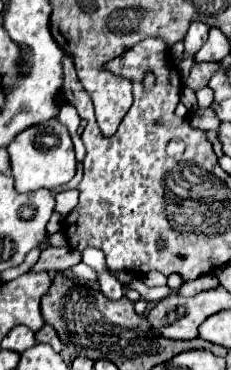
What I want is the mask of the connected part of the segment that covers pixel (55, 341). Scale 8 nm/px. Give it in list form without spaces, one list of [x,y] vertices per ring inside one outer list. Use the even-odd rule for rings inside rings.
[[[45,324],[37,334],[35,334],[35,338],[37,338],[37,342],[43,342],[43,344],[49,344],[55,352],[61,352],[63,350],[63,344],[61,344],[61,340],[59,340],[59,336],[57,336],[57,332],[49,326],[49,324]]]

